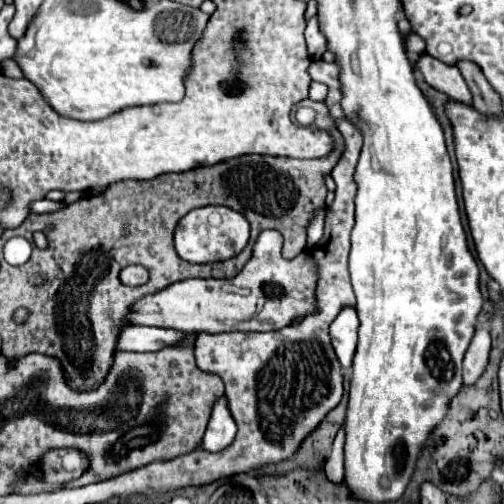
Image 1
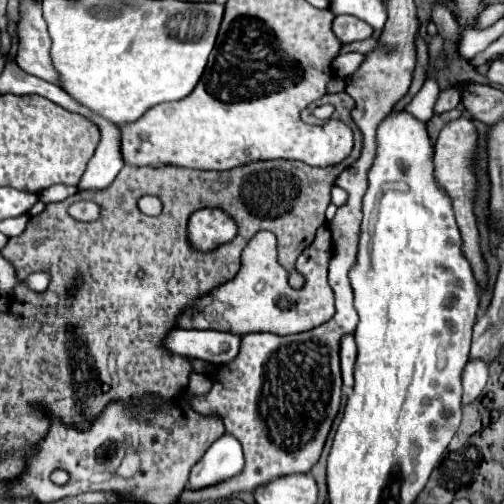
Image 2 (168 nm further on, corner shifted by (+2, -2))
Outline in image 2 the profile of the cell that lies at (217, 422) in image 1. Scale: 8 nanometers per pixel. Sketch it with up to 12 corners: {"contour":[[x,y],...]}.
{"contour":[[222,435],[192,467],[188,487],[202,489],[244,467],[242,447]]}

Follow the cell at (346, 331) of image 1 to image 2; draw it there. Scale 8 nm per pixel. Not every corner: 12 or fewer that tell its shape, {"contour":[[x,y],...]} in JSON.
{"contour":[[354,335],[340,343],[340,365],[344,387],[352,389],[356,361]]}

